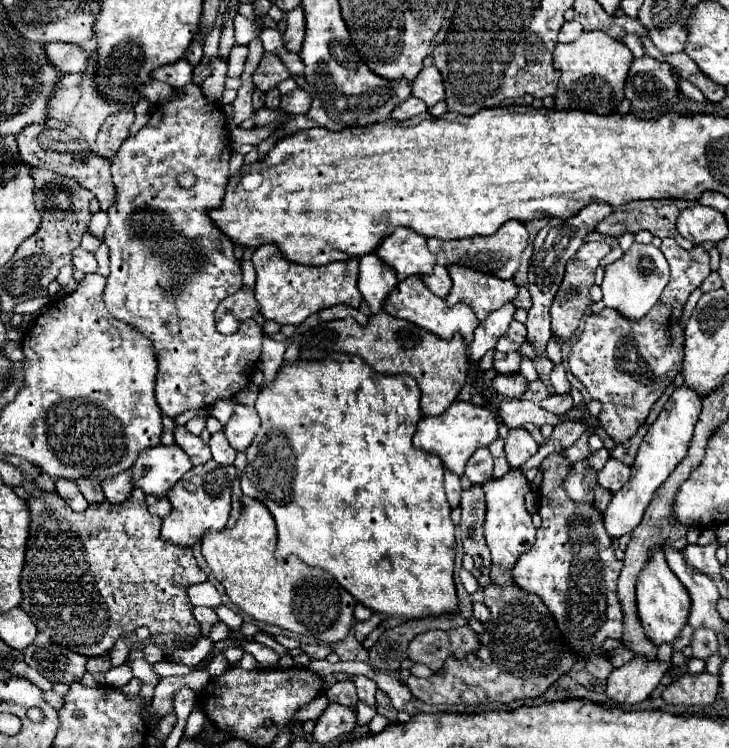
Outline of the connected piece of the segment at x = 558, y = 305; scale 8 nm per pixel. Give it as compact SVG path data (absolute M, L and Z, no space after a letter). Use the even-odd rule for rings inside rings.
M584 243L578 253L568 261L566 265L566 273L564 273L564 279L562 279L562 285L554 297L554 303L550 307L550 317L552 317L552 333L554 337L560 339L560 343L568 345L570 337L574 335L584 311L588 309L588 305L592 303L588 291L594 283L594 271L598 269L600 261L604 259L604 255L610 251L610 247L606 243Z

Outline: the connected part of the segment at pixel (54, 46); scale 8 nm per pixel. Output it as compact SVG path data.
M46 43L44 51L48 55L48 63L52 63L58 71L82 73L86 69L88 55L84 55L74 43Z

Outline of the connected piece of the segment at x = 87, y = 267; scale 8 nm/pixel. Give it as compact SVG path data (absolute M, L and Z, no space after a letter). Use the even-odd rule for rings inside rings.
M78 247L78 249L72 251L72 263L74 263L76 269L80 269L84 273L96 273L96 269L98 269L98 263L96 263L94 255L88 253L82 247Z

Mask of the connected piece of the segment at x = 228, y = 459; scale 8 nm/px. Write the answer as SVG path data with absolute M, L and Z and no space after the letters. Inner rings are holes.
M218 431L212 435L210 439L210 449L212 449L212 457L216 463L220 465L232 465L236 459L236 451L230 447L224 431Z

